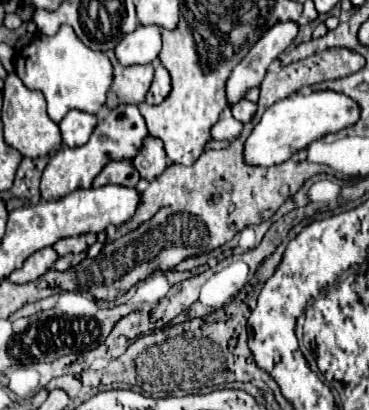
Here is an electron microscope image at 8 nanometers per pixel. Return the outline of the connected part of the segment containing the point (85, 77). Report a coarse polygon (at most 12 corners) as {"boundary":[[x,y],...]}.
{"boundary":[[70,25],[36,35],[16,71],[48,117],[96,113],[112,85],[108,57]]}

